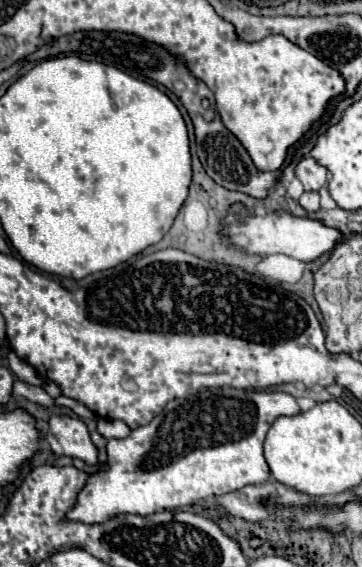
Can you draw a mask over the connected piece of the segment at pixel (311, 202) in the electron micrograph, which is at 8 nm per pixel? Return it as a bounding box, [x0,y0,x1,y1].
[298,192,320,212]

